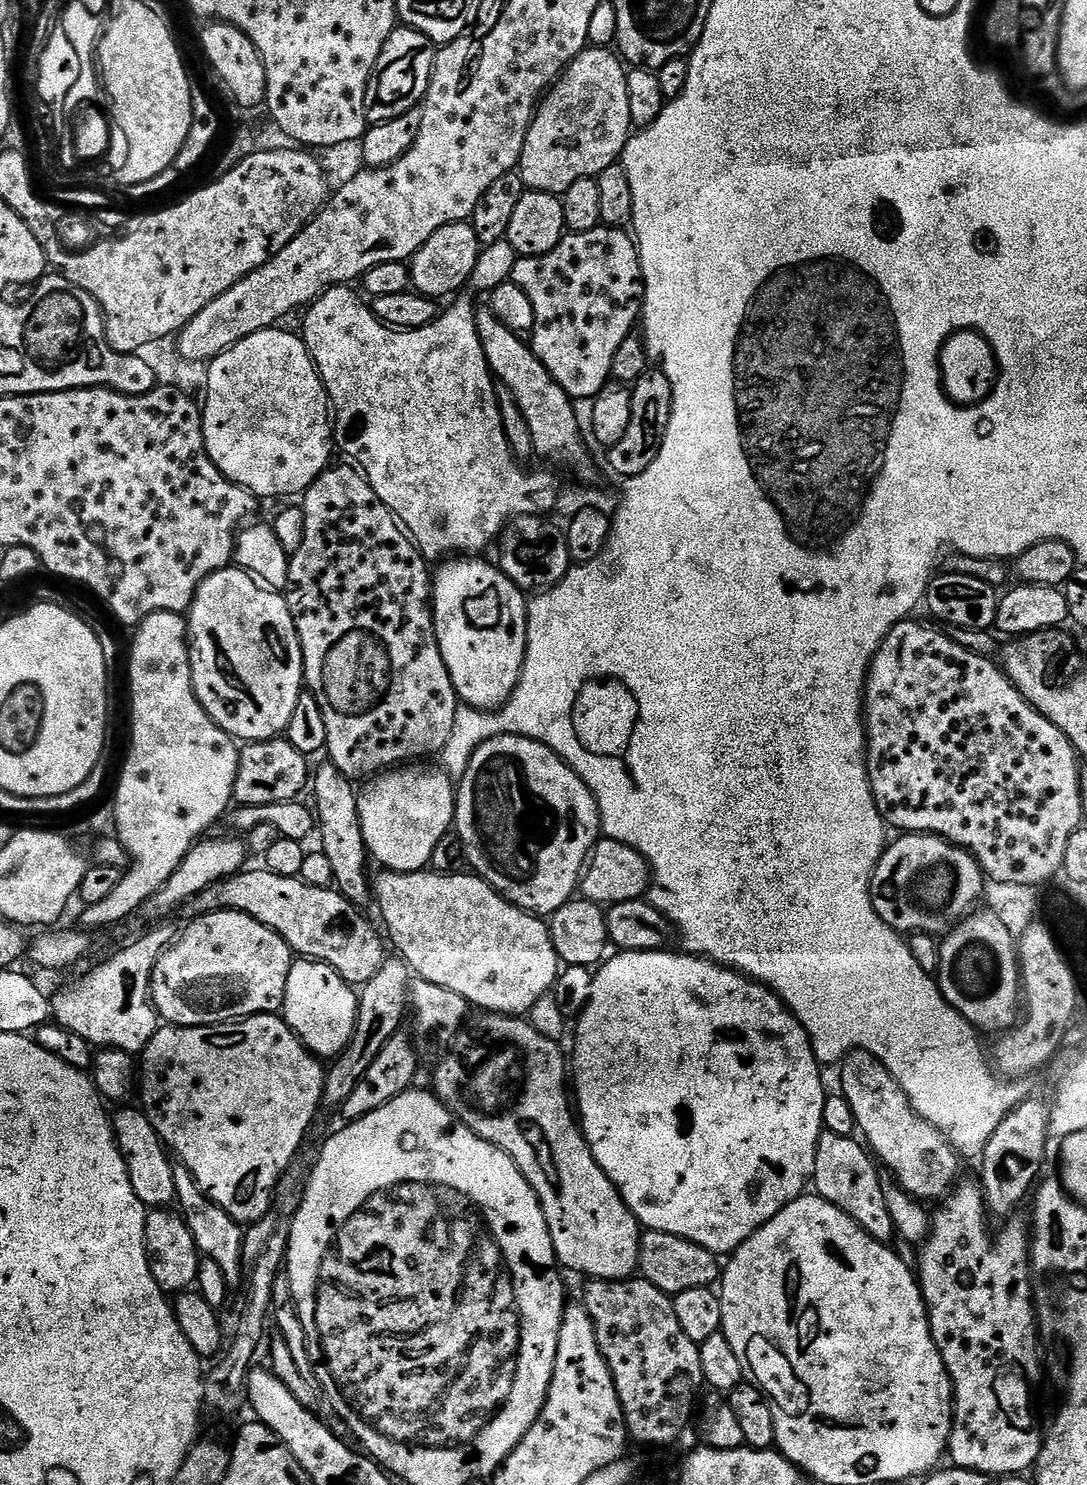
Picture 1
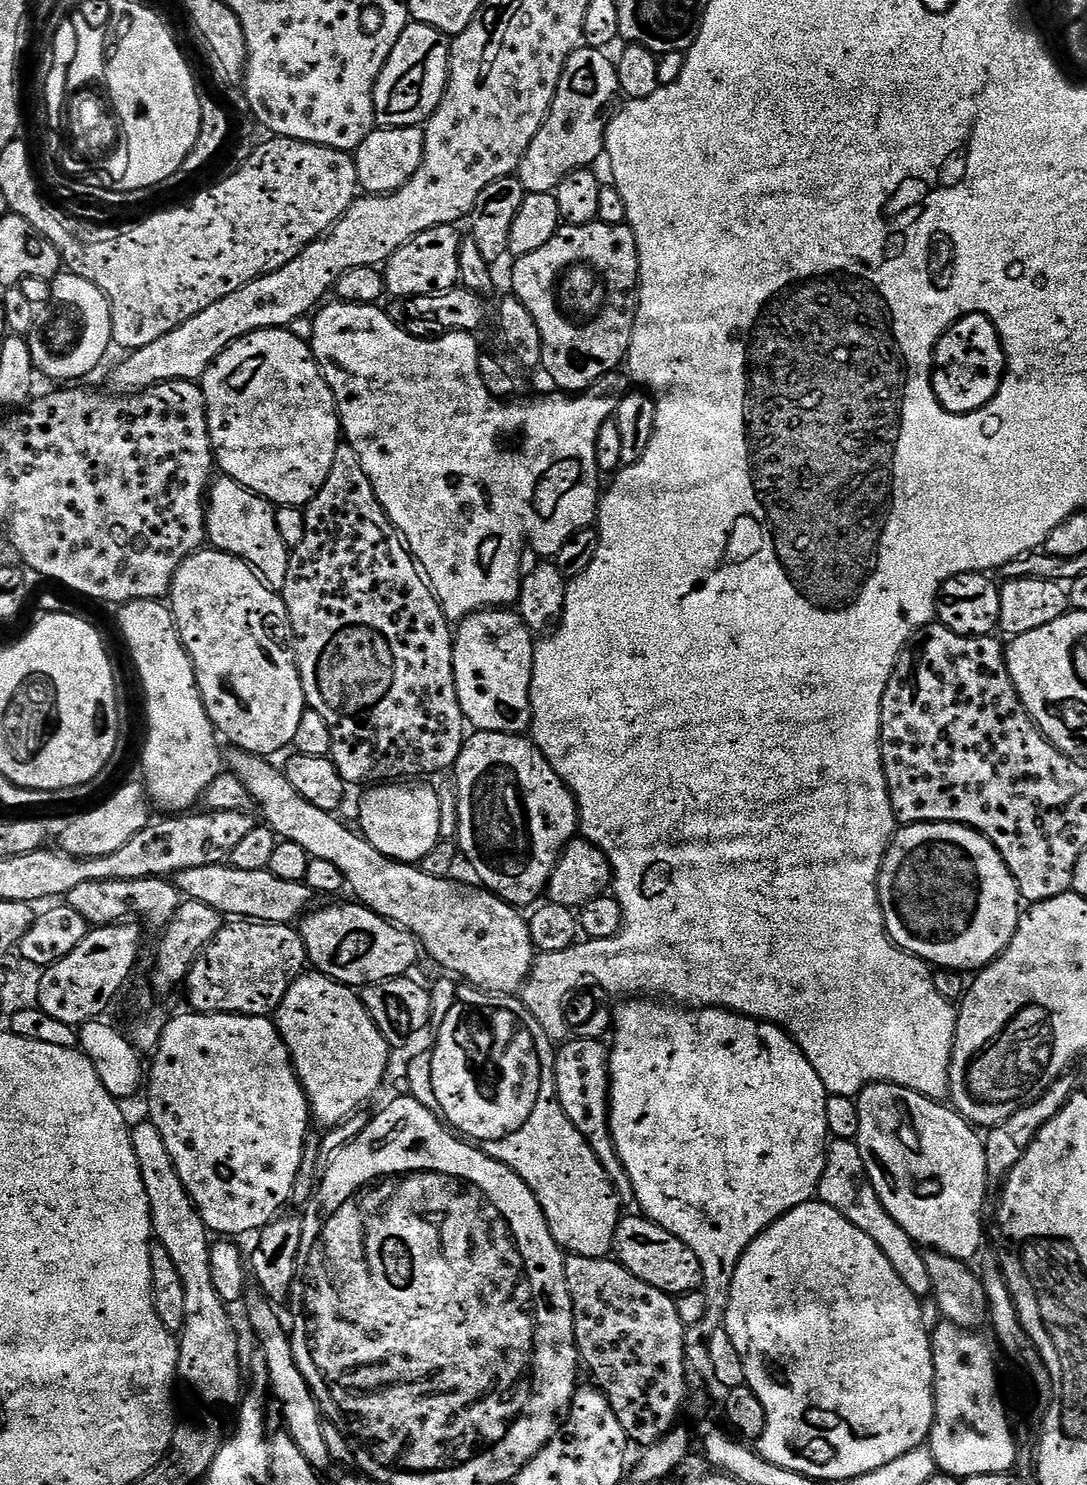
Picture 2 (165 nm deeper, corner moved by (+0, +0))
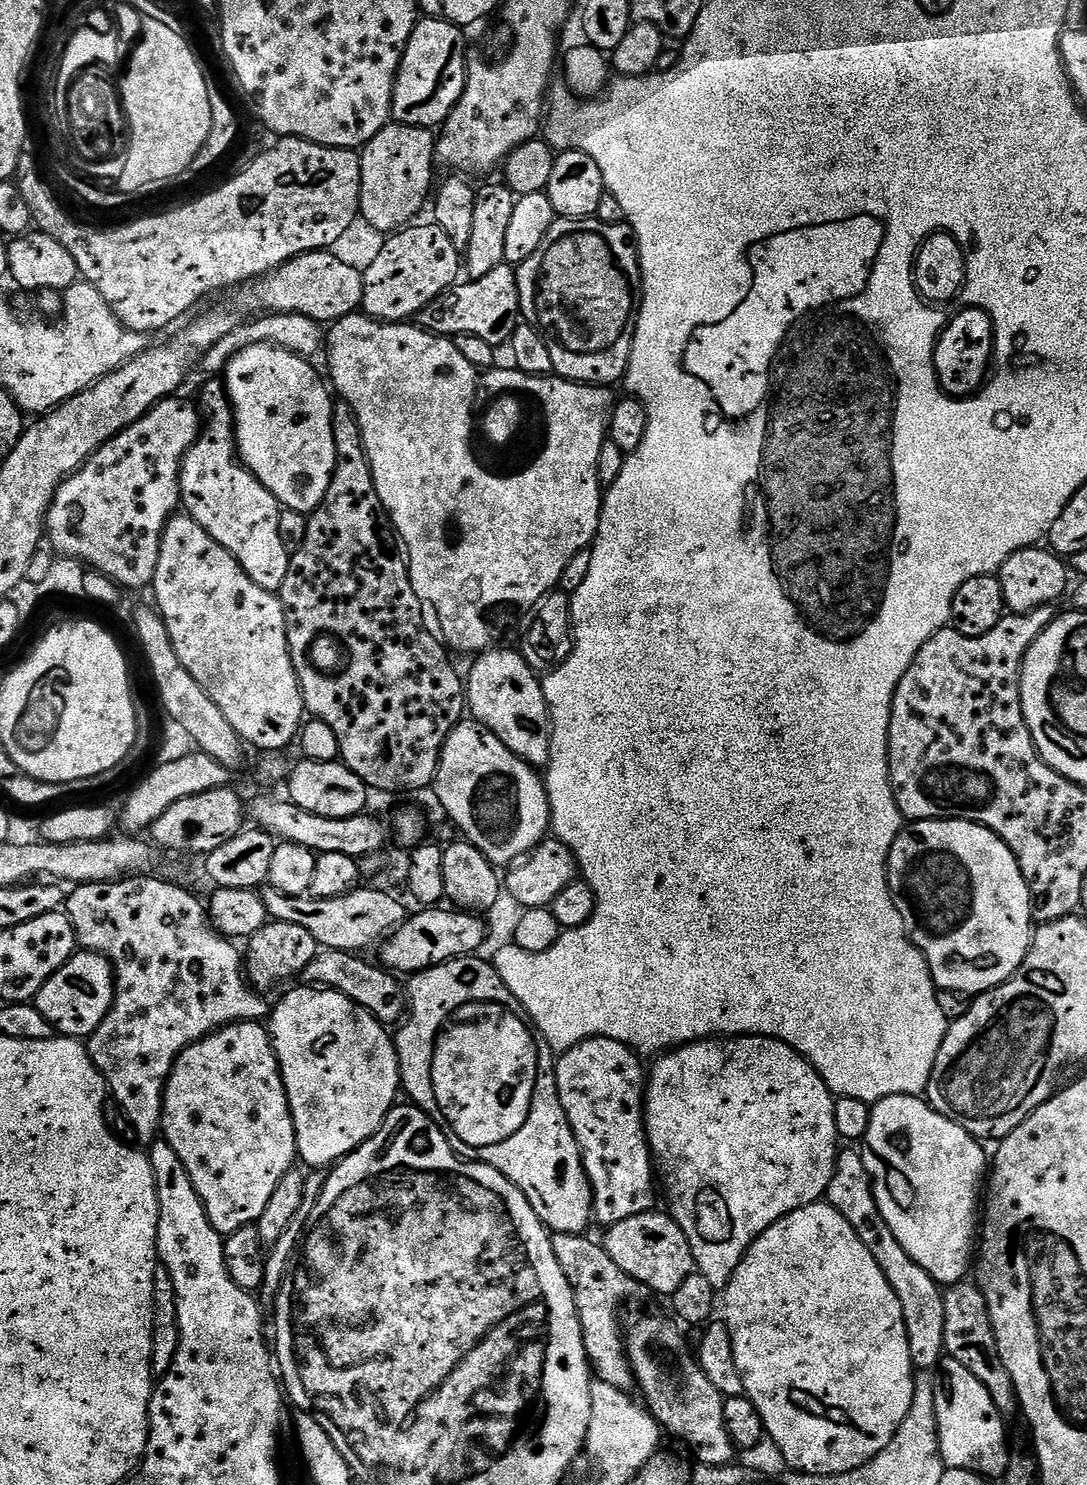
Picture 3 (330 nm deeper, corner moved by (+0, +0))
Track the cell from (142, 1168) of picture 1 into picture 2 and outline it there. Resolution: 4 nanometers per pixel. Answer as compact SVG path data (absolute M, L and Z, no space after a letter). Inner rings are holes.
M150 1122L143 1123L131 1125L132 1145L134 1154L138 1154L142 1182L146 1182L146 1194L150 1198L152 1231L159 1247L170 1254L170 1262L174 1262L178 1278L182 1278L182 1290L186 1290L186 1322L183 1332L178 1336L178 1376L206 1403L235 1405L242 1396L240 1340L228 1317L229 1305L218 1298L218 1290L214 1290L214 1278L210 1278L210 1233L174 1166L174 1158L170 1158L170 1150L166 1150L166 1142L162 1139L158 1126Z

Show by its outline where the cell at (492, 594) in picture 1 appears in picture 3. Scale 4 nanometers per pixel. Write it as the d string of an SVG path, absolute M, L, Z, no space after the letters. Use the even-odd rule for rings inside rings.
M493 646L488 651L479 653L473 660L476 661L468 676L466 672L466 708L471 719L489 728L518 758L537 770L543 769L550 758L552 719L548 713L541 677L526 662L523 651L516 649L515 652L512 646Z

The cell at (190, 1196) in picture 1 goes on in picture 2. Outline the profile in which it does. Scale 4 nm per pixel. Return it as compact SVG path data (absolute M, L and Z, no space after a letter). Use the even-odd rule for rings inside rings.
M252 1290L247 1293L246 1305L248 1304L248 1324L256 1331L260 1339L264 1366L266 1369L266 1380L272 1383L272 1392L280 1403L279 1415L282 1417L283 1427L294 1438L298 1450L306 1454L306 1458L316 1469L323 1469L323 1464L329 1463L326 1442L322 1442L322 1417L316 1409L317 1397L311 1388L308 1387L304 1376L298 1370L298 1366L292 1357L292 1342L289 1333L280 1325L280 1316L277 1305L273 1304L263 1292Z

